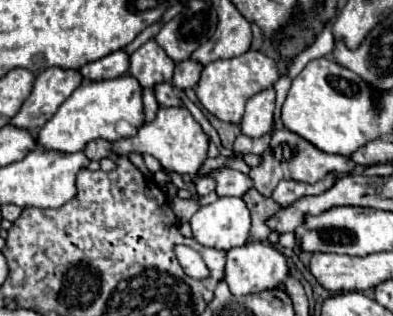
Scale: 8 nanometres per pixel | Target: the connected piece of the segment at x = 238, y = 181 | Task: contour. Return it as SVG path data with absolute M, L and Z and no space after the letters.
M232 168L214 170L212 176L218 182L216 186L218 196L244 196L252 188L252 178Z

